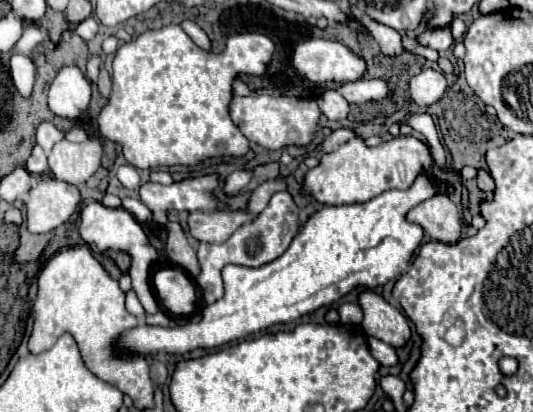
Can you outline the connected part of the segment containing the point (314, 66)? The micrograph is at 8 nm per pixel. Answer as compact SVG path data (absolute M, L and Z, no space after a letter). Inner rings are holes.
M311 38L297 44L293 52L293 66L309 82L355 82L367 72L367 62L363 56L353 52L341 42Z

